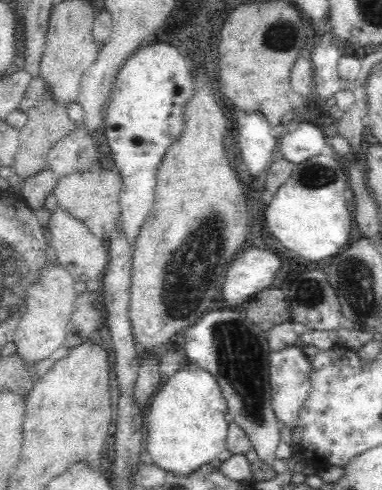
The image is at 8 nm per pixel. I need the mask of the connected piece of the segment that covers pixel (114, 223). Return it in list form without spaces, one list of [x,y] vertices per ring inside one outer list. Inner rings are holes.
[[[96,167],[89,171],[72,173],[60,178],[53,190],[60,205],[72,211],[75,218],[81,219],[91,234],[99,239],[108,240],[112,230],[119,229],[119,196],[122,192],[124,177],[116,168]]]

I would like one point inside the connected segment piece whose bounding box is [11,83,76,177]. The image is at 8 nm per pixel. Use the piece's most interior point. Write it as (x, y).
(49, 122)

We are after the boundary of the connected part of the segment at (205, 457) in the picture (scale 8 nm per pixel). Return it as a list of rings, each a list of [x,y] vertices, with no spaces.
[[[190,363],[176,371],[153,394],[148,416],[144,416],[148,420],[144,445],[152,462],[164,470],[188,474],[218,458],[220,452],[227,448],[228,412],[229,406],[221,386],[209,370]]]

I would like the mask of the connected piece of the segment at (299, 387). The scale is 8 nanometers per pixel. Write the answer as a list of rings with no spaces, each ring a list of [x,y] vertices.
[[[288,346],[280,352],[270,352],[270,375],[272,385],[272,406],[276,411],[278,420],[294,429],[299,419],[301,406],[308,398],[311,387],[311,363],[308,356],[302,351],[301,346]]]

